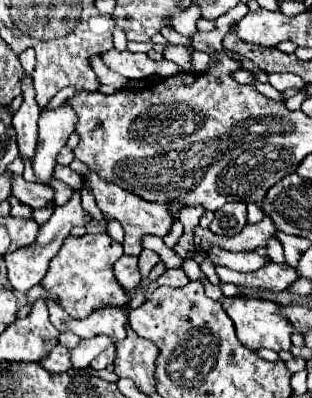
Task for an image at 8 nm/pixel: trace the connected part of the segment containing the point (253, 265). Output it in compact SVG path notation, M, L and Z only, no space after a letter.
M212 247L212 249L208 249L208 255L210 255L214 265L222 265L222 267L228 267L228 269L234 269L234 271L242 271L242 273L256 271L262 265L270 263L266 257L260 257L254 251L232 253L232 251L226 251L226 249L220 249L220 247Z

